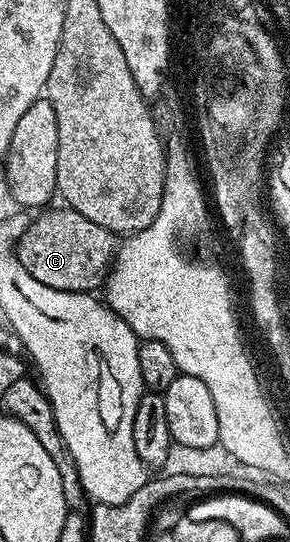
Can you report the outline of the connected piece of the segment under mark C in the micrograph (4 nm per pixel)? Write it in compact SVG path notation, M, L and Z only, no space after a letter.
M69 208L50 209L43 209L39 213L43 214L23 229L16 249L20 263L36 280L40 280L40 284L48 284L48 288L81 294L97 291L97 286L99 289L105 283L114 264L119 239L108 228L92 224L88 216L80 216L80 212Z

